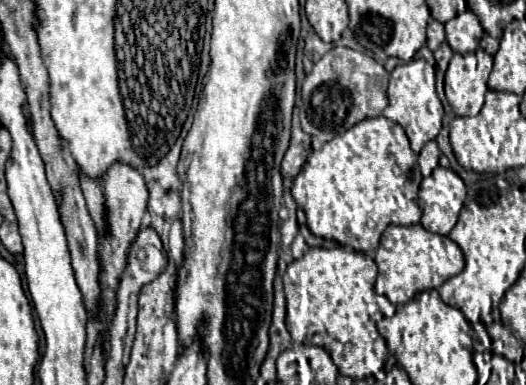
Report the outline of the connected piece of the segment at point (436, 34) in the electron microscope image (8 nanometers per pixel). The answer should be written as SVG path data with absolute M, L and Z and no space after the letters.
M430 21L428 25L428 49L430 51L436 51L438 45L446 39L446 33L444 33L444 25L440 21Z

